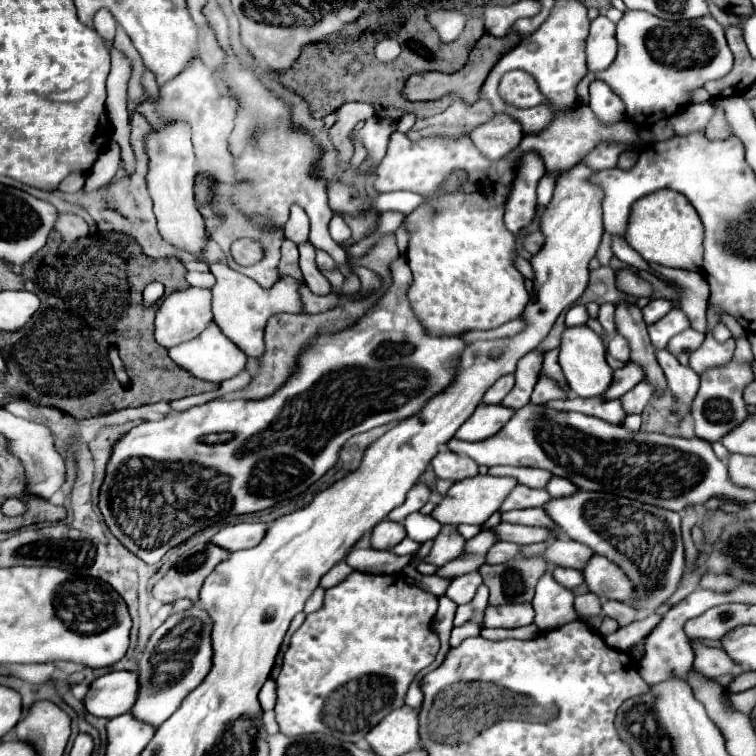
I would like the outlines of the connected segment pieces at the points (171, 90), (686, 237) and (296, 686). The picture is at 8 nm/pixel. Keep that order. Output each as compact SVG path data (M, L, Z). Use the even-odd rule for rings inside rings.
M198 58L188 66L188 70L184 70L182 74L178 74L176 78L172 78L160 88L158 100L146 100L138 104L136 112L144 114L146 120L154 124L156 128L170 122L178 122L178 120L188 122L192 126L196 170L220 182L230 182L230 184L234 182L234 170L232 170L234 158L228 152L228 136L234 130L236 112L230 100L220 92L212 76L212 70L208 70Z
M658 190L640 198L632 208L632 218L626 230L626 242L646 260L668 268L702 270L704 256L704 226L690 202L672 190Z
M352 572L344 582L340 582L340 586L334 586L334 588L328 588L326 590L326 598L324 598L324 606L306 616L304 624L292 634L292 640L290 640L290 648L286 650L284 654L284 664L282 664L282 670L276 678L276 706L274 706L274 712L276 712L276 722L280 726L280 734L284 736L302 736L302 734L328 734L328 736L334 736L342 742L360 742L364 740L364 736L368 734L368 730L372 730L384 716L388 716L392 710L404 706L404 696L406 696L406 690L412 682L412 678L426 666L430 666L438 654L438 648L440 648L440 640L438 636L432 632L430 628L430 622L436 614L436 608L438 608L438 598L430 592L424 592L416 586L410 586L402 574L382 574L382 576L374 576L374 574L362 574L362 572Z

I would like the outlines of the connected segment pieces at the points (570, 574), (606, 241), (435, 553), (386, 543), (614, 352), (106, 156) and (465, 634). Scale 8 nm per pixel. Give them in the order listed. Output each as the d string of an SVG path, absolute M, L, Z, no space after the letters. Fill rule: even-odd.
M556 566L554 568L554 578L562 584L562 586L566 586L566 588L576 588L576 586L580 586L582 582L584 582L584 576L582 576L582 572L580 570L574 570L574 568L562 568L562 566Z
M604 234L604 238L602 238L602 244L600 244L600 248L598 248L598 254L596 254L596 258L600 260L600 264L602 266L606 266L608 262L610 262L610 258L612 258L614 254L612 254L612 238L608 236L608 234Z
M442 526L440 534L436 536L434 546L432 546L430 554L424 558L424 562L442 568L444 564L462 556L464 544L466 544L466 540L460 534L456 534L456 526Z
M382 520L380 524L374 526L370 542L372 542L374 550L392 550L404 538L406 538L406 530L404 530L402 524L390 522L390 520Z
M616 334L616 336L610 340L608 352L610 352L610 356L614 356L614 358L620 360L620 362L628 362L628 360L630 360L628 340L626 340L624 336L620 336L620 334Z
M112 140L108 150L100 154L98 162L94 164L90 174L86 176L84 192L92 192L92 190L98 190L100 186L106 186L114 178L118 168L120 168L120 146Z
M466 622L466 624L462 624L462 626L458 626L458 628L454 628L454 630L452 630L450 646L452 646L452 648L456 648L462 640L466 640L466 638L470 638L470 636L478 636L478 634L480 634L478 624L474 624L474 622Z

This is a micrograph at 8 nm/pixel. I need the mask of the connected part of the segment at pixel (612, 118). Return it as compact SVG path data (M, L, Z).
M596 80L590 84L590 108L604 124L624 120L624 104L616 94L612 94L606 82Z

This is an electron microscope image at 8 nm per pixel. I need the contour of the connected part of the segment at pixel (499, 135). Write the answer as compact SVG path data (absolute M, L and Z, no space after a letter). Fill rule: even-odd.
M496 114L490 122L470 132L470 138L476 142L480 152L490 160L500 160L506 156L520 144L522 136L524 132L520 130L520 124L506 114Z

